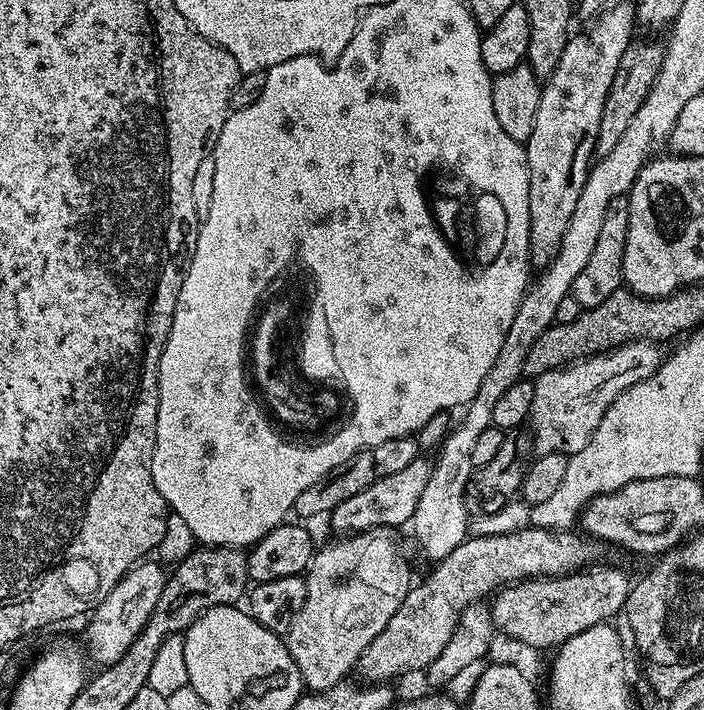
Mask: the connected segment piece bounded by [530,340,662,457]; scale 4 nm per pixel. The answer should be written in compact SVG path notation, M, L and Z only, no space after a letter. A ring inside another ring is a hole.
M635 340L535 377L534 406L530 417L535 455L562 452L569 457L582 450L582 446L590 442L594 430L598 430L602 414L610 410L610 402L658 370L662 359L660 348L659 343L650 340Z

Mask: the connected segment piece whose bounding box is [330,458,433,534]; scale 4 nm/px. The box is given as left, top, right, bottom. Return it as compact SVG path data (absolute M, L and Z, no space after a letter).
M418 458L410 462L406 470L381 476L373 484L366 486L362 494L354 494L354 498L346 498L346 502L342 502L330 514L333 530L340 532L336 534L368 532L371 528L396 530L399 529L399 524L407 525L412 519L414 510L418 510L418 498L422 498L422 490L426 490L426 482L430 482L433 461L424 459Z

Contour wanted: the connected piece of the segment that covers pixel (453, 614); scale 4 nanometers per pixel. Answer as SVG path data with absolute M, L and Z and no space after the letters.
M527 526L517 532L493 536L469 535L468 539L462 542L462 546L458 546L458 550L453 550L451 554L446 554L446 558L435 561L433 568L436 569L421 584L419 581L409 588L406 598L402 598L402 606L394 610L394 618L390 618L382 634L378 634L378 638L374 638L374 642L370 642L370 646L366 646L366 650L361 654L360 661L355 666L355 671L360 672L359 679L373 685L392 682L395 676L404 676L407 672L423 673L442 654L442 650L446 649L461 614L471 603L491 597L497 590L521 580L569 576L572 572L595 565L599 561L596 559L600 556L600 548L602 549L601 541L576 532L551 532L548 528Z

